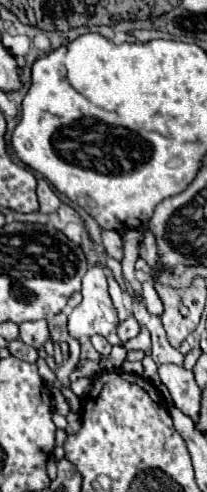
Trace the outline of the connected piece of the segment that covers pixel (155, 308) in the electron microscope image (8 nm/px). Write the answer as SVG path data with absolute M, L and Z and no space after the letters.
M153 280L143 282L143 300L145 300L147 310L149 310L151 314L155 314L155 316L161 316L161 314L163 314L163 302L161 302L161 298L157 296L155 288L153 288Z

